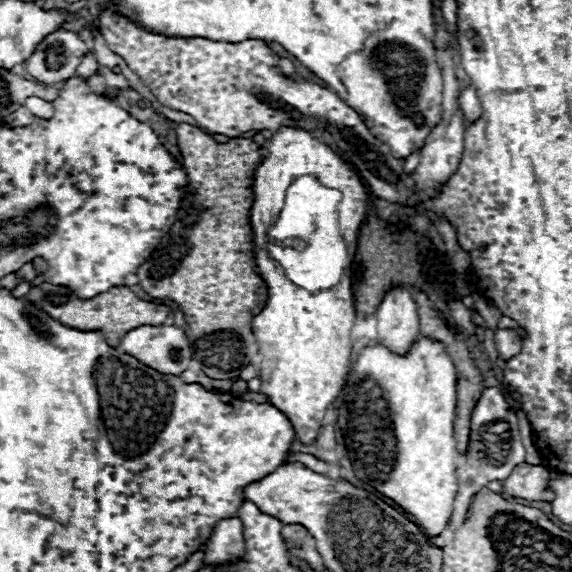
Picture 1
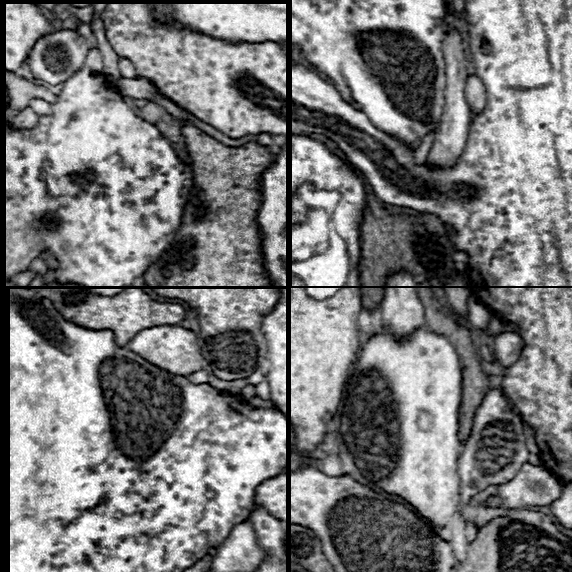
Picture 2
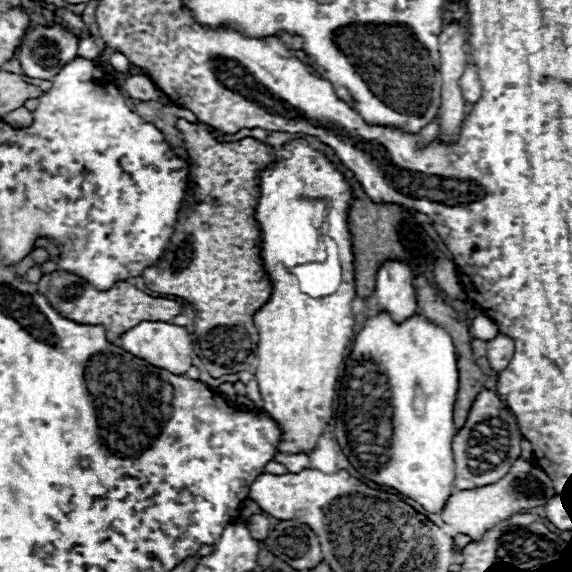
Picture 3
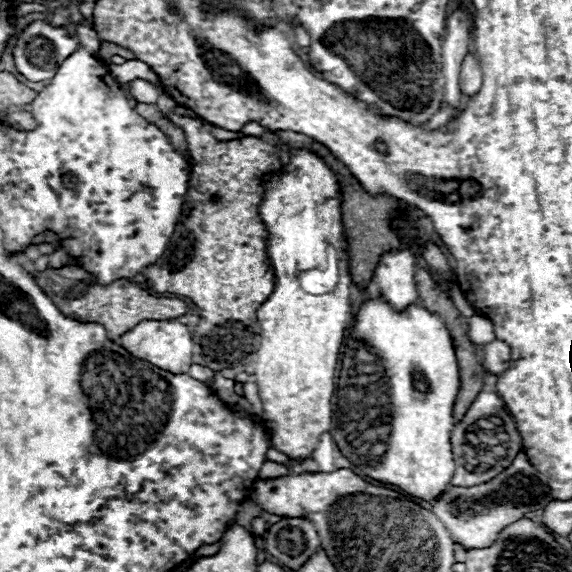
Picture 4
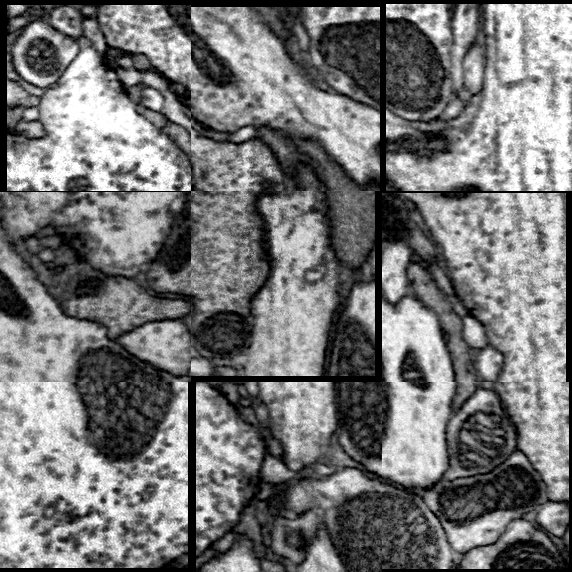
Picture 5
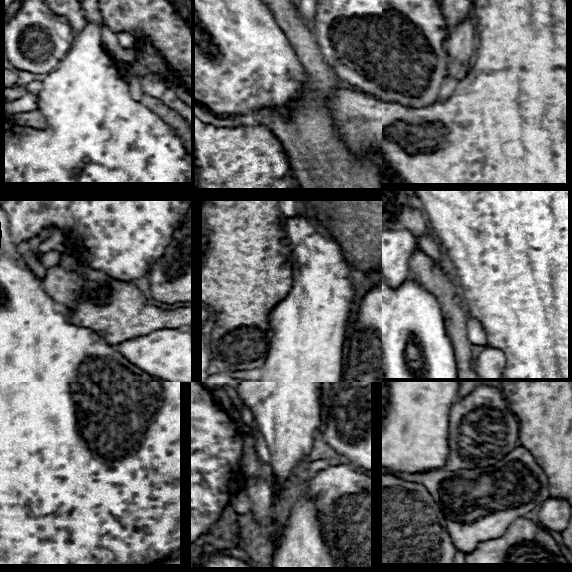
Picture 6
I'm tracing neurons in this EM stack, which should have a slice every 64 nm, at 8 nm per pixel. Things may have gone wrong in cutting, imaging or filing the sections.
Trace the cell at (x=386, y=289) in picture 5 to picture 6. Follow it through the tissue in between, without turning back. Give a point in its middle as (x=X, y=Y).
(x=393, y=248)

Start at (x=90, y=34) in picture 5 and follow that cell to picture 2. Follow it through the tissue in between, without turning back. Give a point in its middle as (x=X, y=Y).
(x=94, y=62)

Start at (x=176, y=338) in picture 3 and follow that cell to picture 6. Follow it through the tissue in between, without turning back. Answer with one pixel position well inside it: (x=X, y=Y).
(x=170, y=354)

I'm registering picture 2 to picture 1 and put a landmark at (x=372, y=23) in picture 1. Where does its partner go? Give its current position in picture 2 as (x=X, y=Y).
(x=377, y=23)

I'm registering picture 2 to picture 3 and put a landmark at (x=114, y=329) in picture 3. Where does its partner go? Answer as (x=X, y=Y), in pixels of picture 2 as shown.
(x=124, y=332)

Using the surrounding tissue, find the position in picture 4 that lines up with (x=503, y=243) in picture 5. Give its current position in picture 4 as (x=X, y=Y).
(x=509, y=241)

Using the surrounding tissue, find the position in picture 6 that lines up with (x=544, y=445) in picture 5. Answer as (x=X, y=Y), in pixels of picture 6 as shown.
(x=547, y=439)

